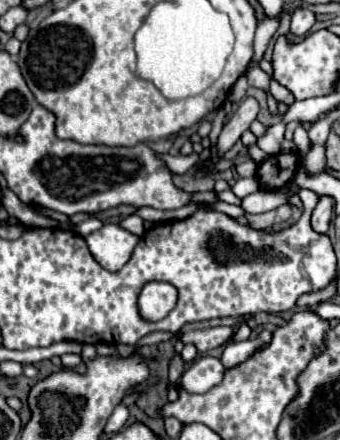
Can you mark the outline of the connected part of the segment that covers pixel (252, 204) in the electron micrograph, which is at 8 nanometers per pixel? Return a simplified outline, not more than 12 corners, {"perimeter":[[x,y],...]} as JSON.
{"perimeter":[[262,191],[244,197],[246,213],[266,213],[286,203],[290,193]]}

